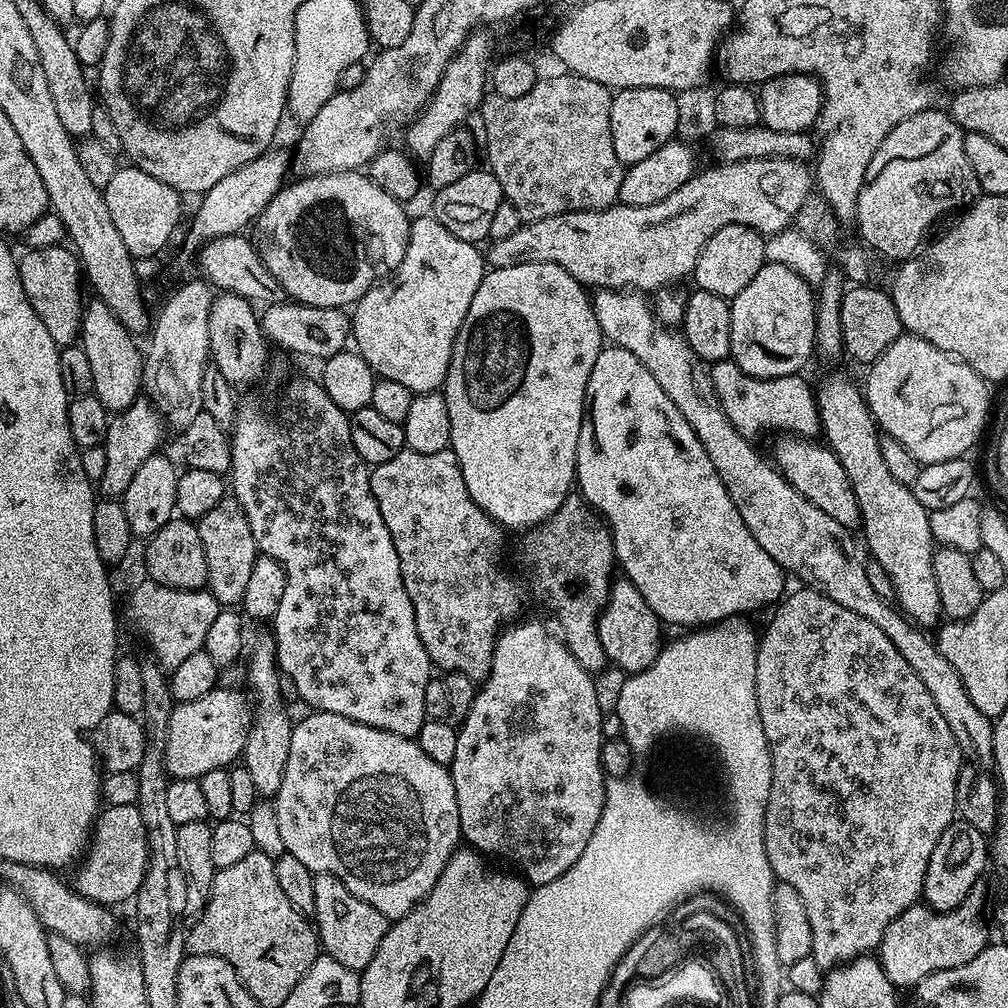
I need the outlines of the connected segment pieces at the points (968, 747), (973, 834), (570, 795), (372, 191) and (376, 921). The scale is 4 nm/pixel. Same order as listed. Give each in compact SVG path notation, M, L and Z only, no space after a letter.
M600 290L592 296L594 314L598 318L598 326L604 334L605 341L622 350L630 350L630 354L634 354L634 358L638 358L638 362L642 362L642 366L646 366L646 370L654 374L658 386L666 390L674 406L682 410L682 418L686 418L694 434L698 434L698 442L702 442L710 462L714 462L714 470L718 470L718 478L722 478L722 486L726 486L726 494L730 494L730 502L738 506L738 514L742 514L742 522L746 522L758 546L762 546L762 550L766 550L766 554L770 554L770 558L774 558L774 562L778 562L785 573L792 575L793 572L800 579L801 585L838 602L838 606L846 606L846 610L854 610L854 614L866 618L866 622L874 622L874 626L878 626L878 630L882 630L882 634L886 634L886 638L894 642L894 650L898 650L902 658L906 658L906 663L914 669L914 674L922 678L930 698L934 698L934 706L938 706L942 718L946 718L946 726L950 726L950 734L954 734L954 742L958 742L961 757L973 765L991 765L994 746L993 721L986 714L982 714L982 710L978 710L974 702L970 702L970 694L966 694L966 686L962 686L962 678L958 678L958 670L954 670L954 666L946 662L935 639L925 629L913 624L899 607L893 606L889 601L878 596L877 591L870 586L869 579L866 578L864 569L866 560L865 557L860 557L860 552L856 549L856 540L852 537L855 535L844 528L842 522L834 522L830 514L822 514L822 510L818 510L814 502L798 494L798 490L794 490L794 486L786 482L786 478L776 469L771 459L763 460L760 457L759 450L752 445L755 443L741 434L726 418L718 394L712 385L709 369L694 354L694 350L690 350L683 335L661 324L656 318L653 305L649 301L647 304L644 300L647 299L635 290Z
M959 818L938 838L934 854L930 854L930 866L926 866L923 903L936 912L954 910L970 894L975 884L981 883L984 863L990 860L990 844L986 836Z
M521 619L515 626L505 627L496 637L488 676L479 685L474 702L470 706L470 714L466 714L466 718L459 721L456 733L458 747L454 750L454 762L450 766L450 771L458 802L458 822L463 843L485 857L497 856L498 859L513 864L517 868L513 869L520 873L529 885L536 887L561 877L570 866L574 866L574 862L578 862L578 858L582 858L582 850L586 850L586 842L590 842L602 818L606 777L600 761L600 750L605 742L603 734L605 713L600 710L600 696L596 693L595 682L592 681L595 680L593 673L587 672L576 661L568 645L553 629L552 633L540 620L523 620Z
M363 171L355 172L327 172L321 176L305 176L296 179L294 184L285 183L281 187L279 194L268 203L266 210L255 221L256 236L255 243L258 245L258 251L262 262L266 266L266 270L270 270L270 274L274 274L276 283L281 284L285 293L297 304L309 304L310 306L318 306L319 308L343 308L355 305L366 293L372 289L372 285L385 279L389 274L395 272L397 266L402 262L402 258L406 254L406 242L408 241L408 229L410 227L410 216L404 213L405 205L401 201L396 200L390 194L386 194L386 190L382 190L382 186L378 186Z
M325 872L315 873L314 927L323 955L361 973L366 966L370 966L370 958L374 958L378 942L382 942L382 938L388 933L389 923L382 913L374 910L374 906L350 894L350 890L346 890L346 886L338 878Z

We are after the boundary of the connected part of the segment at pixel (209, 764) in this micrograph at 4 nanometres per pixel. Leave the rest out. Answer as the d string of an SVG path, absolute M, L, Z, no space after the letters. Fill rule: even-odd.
M218 686L194 702L175 705L169 718L168 745L165 750L165 770L171 779L199 780L202 774L228 768L243 757L254 712L249 697L241 692Z

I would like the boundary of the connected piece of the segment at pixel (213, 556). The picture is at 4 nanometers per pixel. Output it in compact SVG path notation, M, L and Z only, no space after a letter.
M226 498L222 502L218 502L218 506L214 506L214 510L209 510L198 521L196 529L198 530L198 538L202 538L202 550L206 550L207 591L212 593L213 598L221 606L239 605L246 594L246 585L248 585L258 555L258 549L254 542L254 530L250 530L250 522L246 518L242 506L235 498Z

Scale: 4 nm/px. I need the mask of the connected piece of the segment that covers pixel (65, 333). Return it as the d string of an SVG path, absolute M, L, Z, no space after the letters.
M57 246L54 248L34 248L25 251L25 253L25 256L21 255L18 260L20 281L22 282L22 290L26 290L26 298L30 302L30 306L34 306L34 314L38 314L38 318L42 318L42 326L46 326L50 338L54 338L54 342L58 346L77 343L80 334L80 319L84 317L86 296L80 293L82 269L75 251L68 246Z

